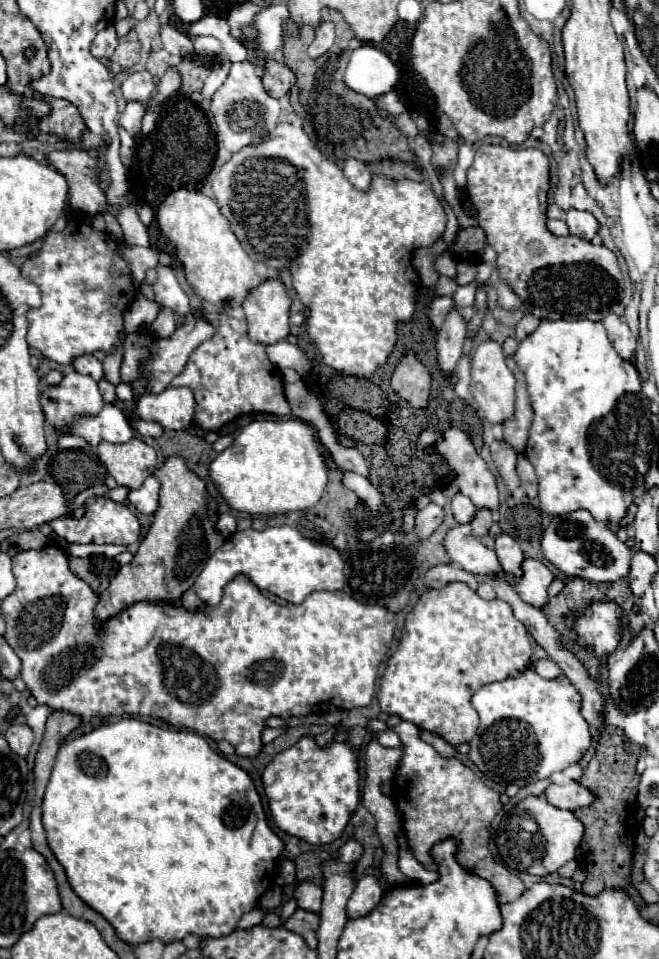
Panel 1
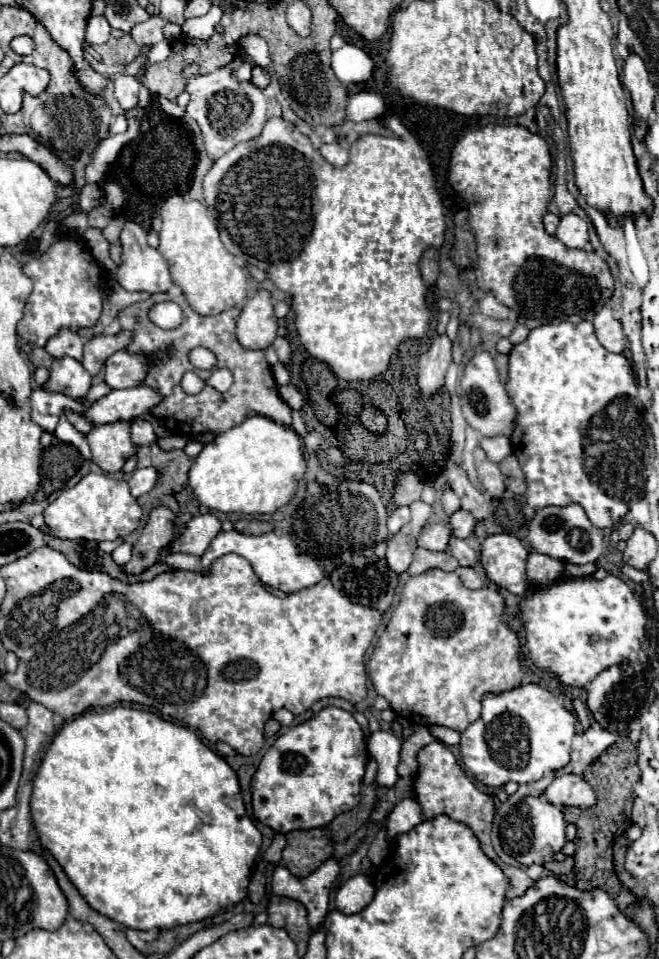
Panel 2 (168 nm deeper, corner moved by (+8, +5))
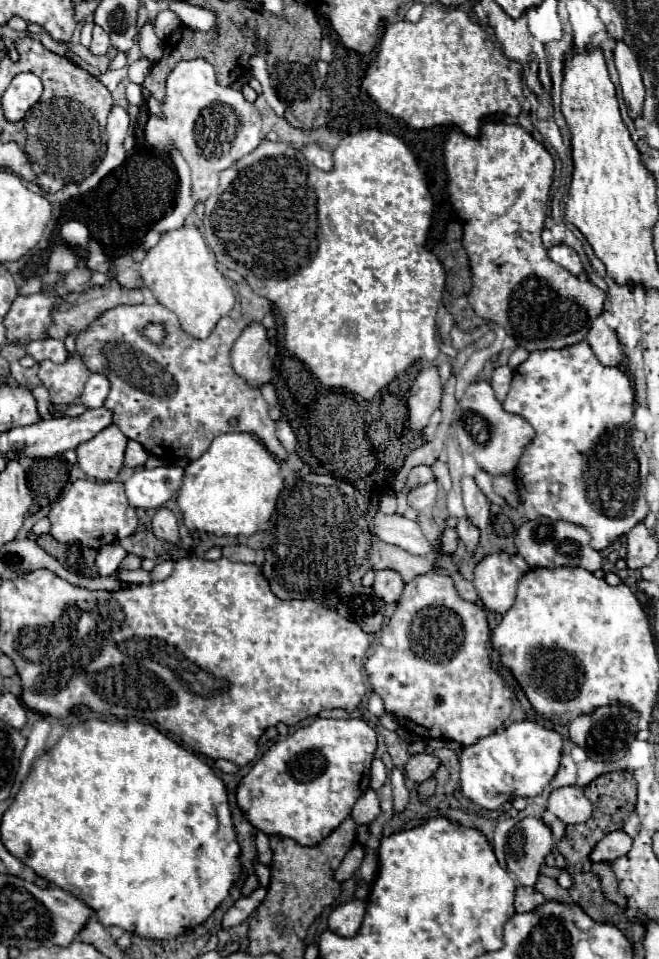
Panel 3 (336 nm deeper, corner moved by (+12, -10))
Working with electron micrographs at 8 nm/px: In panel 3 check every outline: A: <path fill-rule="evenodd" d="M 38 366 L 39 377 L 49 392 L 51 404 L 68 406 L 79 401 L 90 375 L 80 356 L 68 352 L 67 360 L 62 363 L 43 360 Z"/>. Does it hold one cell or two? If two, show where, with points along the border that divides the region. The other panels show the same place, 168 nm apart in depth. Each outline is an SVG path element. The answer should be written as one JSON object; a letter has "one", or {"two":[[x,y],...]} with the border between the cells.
{"A":"one"}

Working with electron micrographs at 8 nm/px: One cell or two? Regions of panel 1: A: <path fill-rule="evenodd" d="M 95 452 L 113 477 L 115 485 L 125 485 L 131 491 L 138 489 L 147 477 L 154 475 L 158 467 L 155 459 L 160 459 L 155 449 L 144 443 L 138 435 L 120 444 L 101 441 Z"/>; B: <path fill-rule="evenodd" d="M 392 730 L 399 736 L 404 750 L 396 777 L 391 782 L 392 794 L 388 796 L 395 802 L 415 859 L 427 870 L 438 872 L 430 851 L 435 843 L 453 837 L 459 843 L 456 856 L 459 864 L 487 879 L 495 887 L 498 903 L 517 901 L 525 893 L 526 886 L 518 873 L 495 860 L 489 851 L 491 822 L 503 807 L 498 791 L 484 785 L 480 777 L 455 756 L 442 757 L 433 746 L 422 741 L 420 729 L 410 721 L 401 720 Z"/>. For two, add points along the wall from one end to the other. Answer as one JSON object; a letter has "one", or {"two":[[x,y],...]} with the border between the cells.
{"A":"one","B":"one"}

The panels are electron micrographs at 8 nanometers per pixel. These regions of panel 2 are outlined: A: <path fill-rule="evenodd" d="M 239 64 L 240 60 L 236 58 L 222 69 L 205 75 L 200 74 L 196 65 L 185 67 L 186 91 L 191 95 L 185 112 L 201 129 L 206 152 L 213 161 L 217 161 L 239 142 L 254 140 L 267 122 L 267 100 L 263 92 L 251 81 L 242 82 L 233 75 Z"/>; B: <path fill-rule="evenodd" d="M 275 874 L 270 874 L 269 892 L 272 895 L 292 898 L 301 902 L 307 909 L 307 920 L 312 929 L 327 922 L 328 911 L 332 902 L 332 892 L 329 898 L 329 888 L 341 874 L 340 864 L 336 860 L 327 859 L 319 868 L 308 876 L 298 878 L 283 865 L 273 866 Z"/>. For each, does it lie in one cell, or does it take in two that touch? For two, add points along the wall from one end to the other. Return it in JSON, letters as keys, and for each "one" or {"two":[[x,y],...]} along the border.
{"A":"one","B":"one"}

